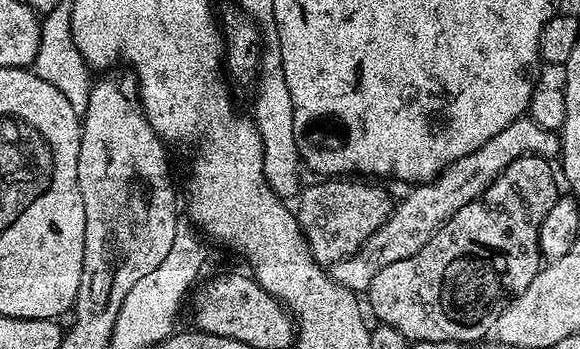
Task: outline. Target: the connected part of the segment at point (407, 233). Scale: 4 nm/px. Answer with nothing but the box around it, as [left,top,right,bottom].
[333,116,561,292]

